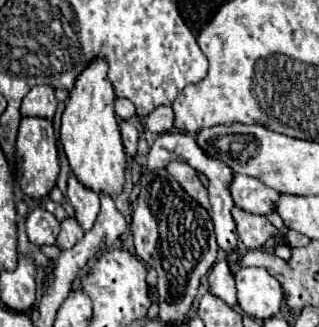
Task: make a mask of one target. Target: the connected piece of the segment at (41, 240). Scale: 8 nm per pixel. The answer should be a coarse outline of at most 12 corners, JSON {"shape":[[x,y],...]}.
{"shape":[[43,208],[29,212],[27,236],[37,246],[55,244],[59,220]]}

